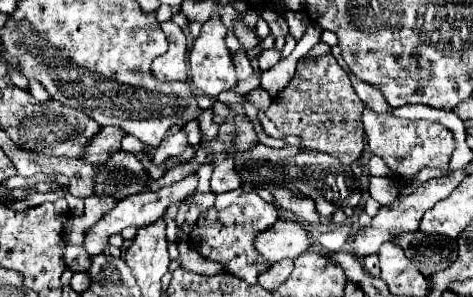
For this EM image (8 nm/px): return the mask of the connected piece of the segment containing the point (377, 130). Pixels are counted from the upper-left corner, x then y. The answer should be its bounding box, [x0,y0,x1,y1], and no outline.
[361,107,455,183]

